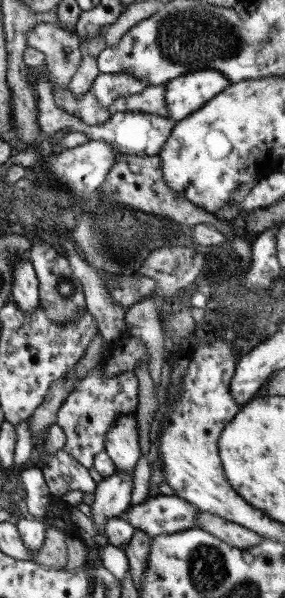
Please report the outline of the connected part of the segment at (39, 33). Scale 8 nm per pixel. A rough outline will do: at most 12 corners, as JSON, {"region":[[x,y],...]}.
{"region":[[35,23],[26,46],[43,54],[51,87],[67,88],[81,61],[75,32]]}

